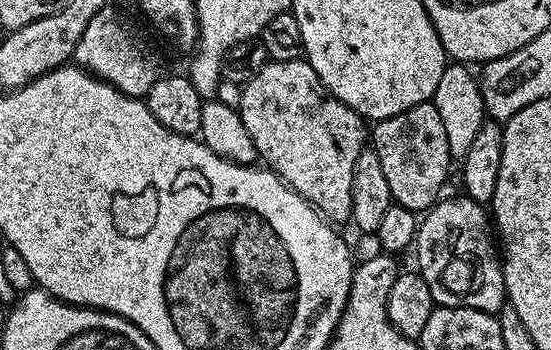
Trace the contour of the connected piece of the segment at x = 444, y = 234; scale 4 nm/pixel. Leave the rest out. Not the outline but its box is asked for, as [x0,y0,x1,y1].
[415,193,506,313]

